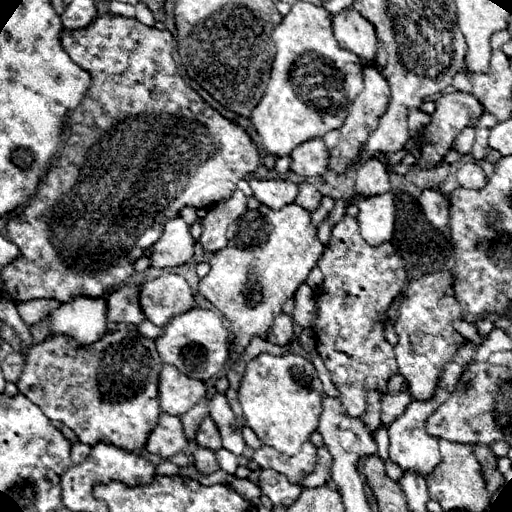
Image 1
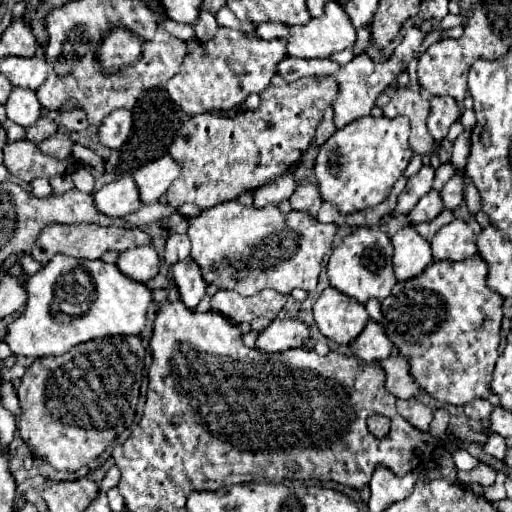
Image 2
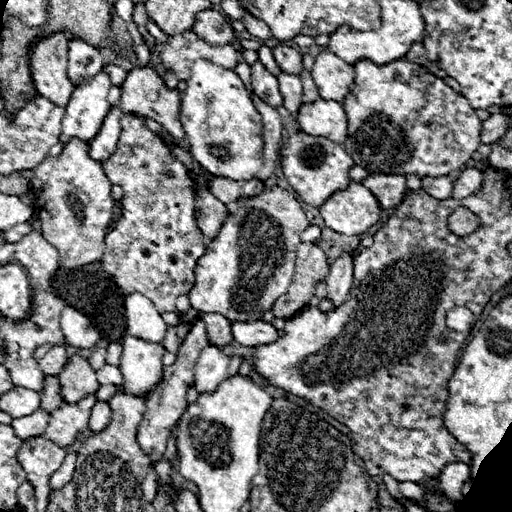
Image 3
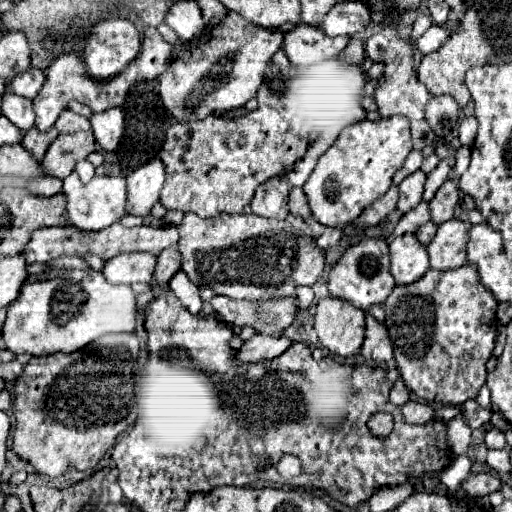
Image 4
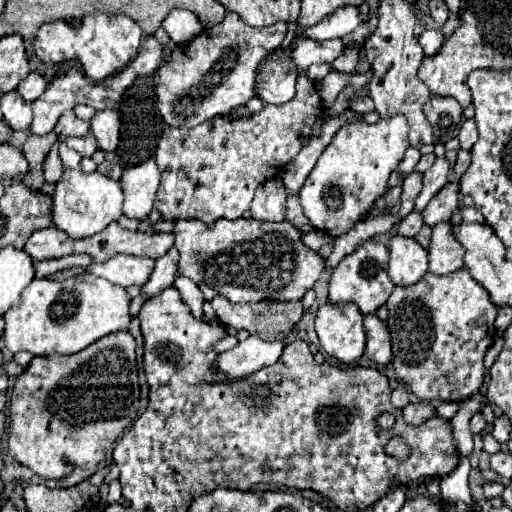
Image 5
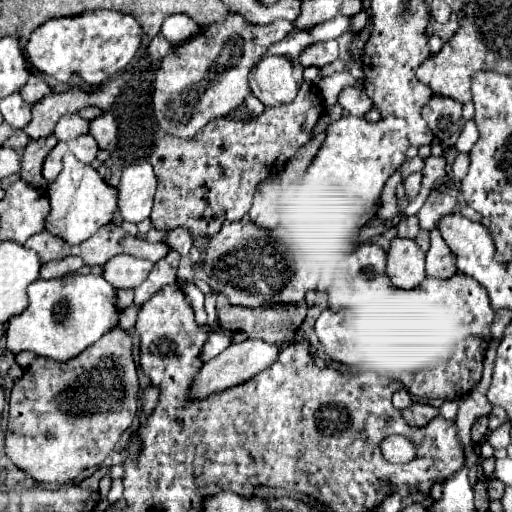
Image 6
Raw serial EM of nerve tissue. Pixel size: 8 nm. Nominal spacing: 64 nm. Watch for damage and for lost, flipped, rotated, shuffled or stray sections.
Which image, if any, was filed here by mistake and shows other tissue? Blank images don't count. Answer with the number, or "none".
none

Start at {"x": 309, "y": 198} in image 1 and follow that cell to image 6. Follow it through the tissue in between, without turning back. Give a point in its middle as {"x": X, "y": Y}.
{"x": 164, "y": 273}

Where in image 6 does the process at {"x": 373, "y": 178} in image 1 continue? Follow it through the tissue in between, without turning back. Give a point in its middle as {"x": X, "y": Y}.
{"x": 82, "y": 203}

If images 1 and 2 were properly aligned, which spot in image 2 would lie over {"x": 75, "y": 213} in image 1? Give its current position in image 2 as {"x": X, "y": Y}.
{"x": 314, "y": 433}

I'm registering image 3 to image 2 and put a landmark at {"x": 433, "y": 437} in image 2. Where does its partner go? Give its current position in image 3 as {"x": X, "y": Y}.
{"x": 497, "y": 178}

